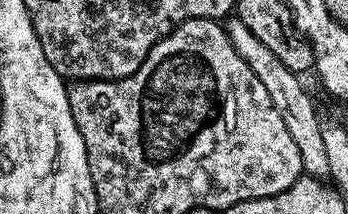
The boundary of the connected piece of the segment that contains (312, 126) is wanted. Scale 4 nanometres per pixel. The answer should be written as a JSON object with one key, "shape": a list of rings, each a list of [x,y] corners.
{"shape":[[[236,16],[225,19],[224,29],[236,52],[240,52],[248,68],[256,72],[256,80],[260,80],[260,84],[268,88],[268,96],[272,96],[272,104],[276,104],[276,112],[280,112],[296,148],[300,148],[303,171],[309,177],[325,179],[328,175],[328,155],[324,152],[323,119],[318,118],[318,110],[314,107],[309,92],[302,87],[303,79],[288,68],[284,68],[284,64],[280,64],[280,60],[276,60],[276,56],[272,56],[272,52],[268,52],[268,48],[264,48],[264,44],[260,44],[260,40],[256,40],[256,36],[252,36],[252,32],[248,32],[248,28],[244,28],[244,24]]]}

